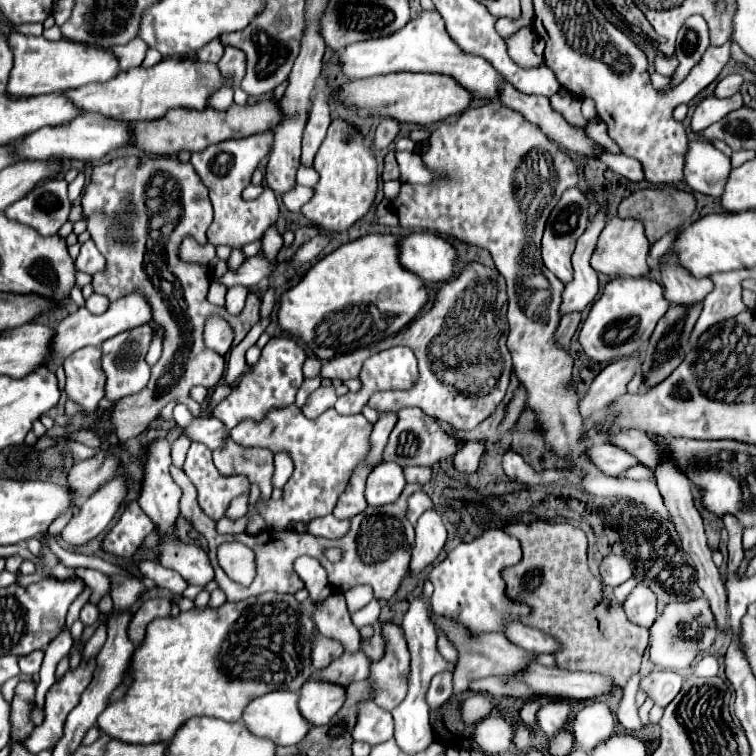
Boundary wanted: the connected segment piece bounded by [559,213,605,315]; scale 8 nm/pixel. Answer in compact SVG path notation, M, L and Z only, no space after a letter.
M597 213L597 217L589 223L587 231L579 237L577 249L573 253L575 275L573 275L573 281L565 285L559 315L567 315L575 311L579 313L597 297L599 277L589 261L591 261L597 237L603 231L603 227L605 227L605 213Z

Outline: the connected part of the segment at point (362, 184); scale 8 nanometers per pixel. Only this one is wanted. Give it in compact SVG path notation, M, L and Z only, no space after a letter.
M333 119L315 155L313 167L319 173L319 181L301 213L325 233L343 233L369 211L377 193L377 161L371 143L355 125Z

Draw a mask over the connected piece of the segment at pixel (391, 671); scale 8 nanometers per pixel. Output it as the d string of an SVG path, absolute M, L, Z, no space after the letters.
M381 623L381 635L385 639L385 653L371 667L369 679L373 679L375 683L375 703L385 711L393 711L405 699L407 693L409 651L403 631L395 623Z

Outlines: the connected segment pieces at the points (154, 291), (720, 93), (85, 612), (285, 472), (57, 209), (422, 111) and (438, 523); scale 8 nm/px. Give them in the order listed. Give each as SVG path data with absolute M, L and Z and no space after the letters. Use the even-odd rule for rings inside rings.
M123 157L93 167L91 181L81 197L81 207L83 217L89 221L89 225L93 225L89 229L91 239L107 259L107 269L95 275L91 281L93 291L105 295L109 301L115 301L139 287L153 307L153 321L165 327L163 355L151 367L151 379L147 387L135 395L123 397L111 413L117 437L125 441L147 431L149 423L159 417L161 409L169 401L183 403L197 417L203 417L205 409L189 397L189 391L197 385L209 389L217 387L225 369L225 359L219 357L213 349L205 347L205 321L211 315L223 317L241 343L249 329L259 321L261 307L261 301L255 293L247 295L245 309L237 317L227 315L225 307L209 305L205 299L211 283L207 269L177 259L177 247L185 235L191 233L199 245L207 243L205 231L213 221L213 207L207 195L207 187L201 183L191 163L181 163L177 157ZM125 181L129 189L119 191L125 187Z
M727 75L725 79L721 79L721 81L717 83L715 95L717 95L719 99L729 97L729 95L735 95L735 93L741 89L741 83L743 83L741 75Z
M87 603L87 605L81 609L81 617L79 617L79 619L83 621L83 625L85 625L85 627L95 625L95 623L97 623L97 619L99 619L99 611L97 611L97 607L95 607L95 605L91 605L91 603Z
M287 451L275 453L275 475L273 475L273 487L283 487L287 479L293 475L293 459L289 457Z
M53 179L37 185L27 193L27 197L9 205L5 215L11 221L33 227L41 235L55 235L67 221L69 211L71 203L67 199L67 183Z
M391 73L369 79L357 79L347 83L341 89L339 97L357 107L365 107L371 115L397 117L403 123L415 123L423 127L453 115L461 115L463 109L467 109L473 101L473 93L469 89L461 87L453 77L441 73Z
M427 509L415 525L417 541L411 553L411 575L421 573L435 561L447 541L447 529L435 509Z

